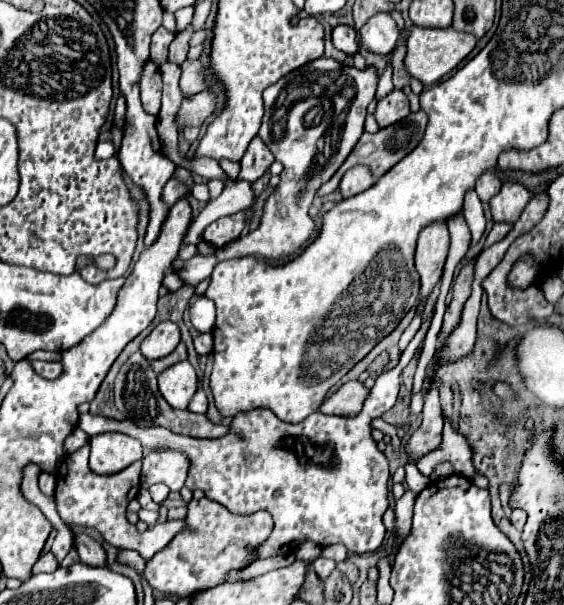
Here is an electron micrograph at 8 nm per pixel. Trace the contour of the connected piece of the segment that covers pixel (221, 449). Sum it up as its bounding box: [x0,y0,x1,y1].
[78,322,428,558]

